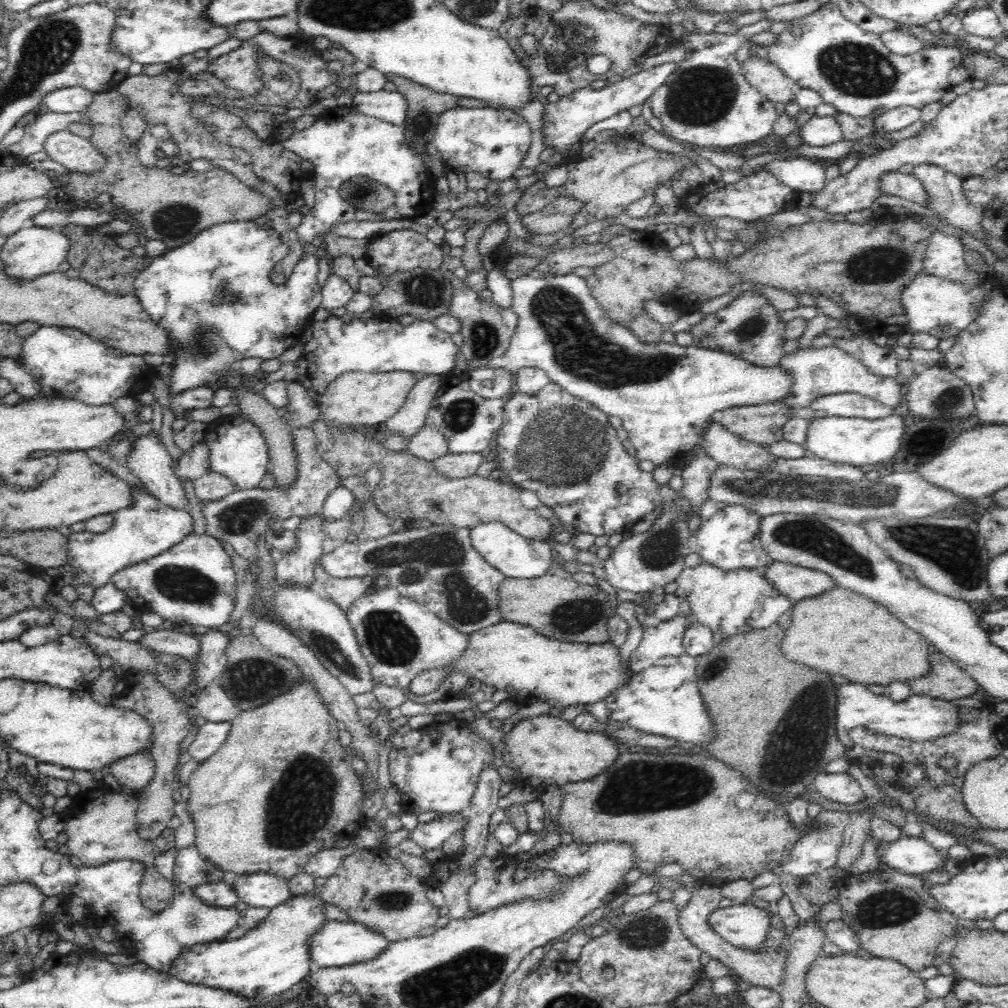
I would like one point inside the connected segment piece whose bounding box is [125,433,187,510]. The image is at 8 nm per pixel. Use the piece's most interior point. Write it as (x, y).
(148, 458)

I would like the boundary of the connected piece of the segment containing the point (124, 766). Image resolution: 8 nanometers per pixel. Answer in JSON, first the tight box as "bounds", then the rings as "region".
{"bounds":[109,751,156,794],"region":[[[145,751],[136,752],[132,756],[124,756],[109,767],[119,784],[132,788],[134,793],[138,794],[150,784],[156,763]]]}

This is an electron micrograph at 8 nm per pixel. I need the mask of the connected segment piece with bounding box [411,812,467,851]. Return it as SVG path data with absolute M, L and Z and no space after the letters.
M461 812L453 813L450 817L436 818L429 822L417 824L411 832L411 838L420 848L436 850L456 831L462 831L467 826L467 820Z

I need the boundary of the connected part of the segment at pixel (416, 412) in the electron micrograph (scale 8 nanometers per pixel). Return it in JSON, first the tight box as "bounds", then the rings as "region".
{"bounds":[386,374,443,438],"region":[[[435,374],[419,375],[418,382],[408,392],[406,402],[386,421],[388,434],[412,438],[426,423],[431,400],[436,398],[442,381],[443,377]]]}

